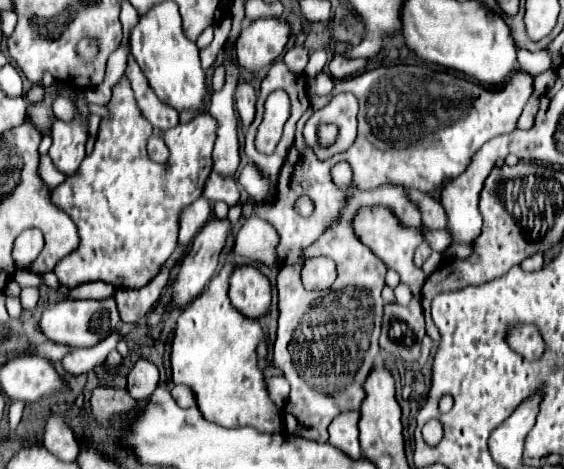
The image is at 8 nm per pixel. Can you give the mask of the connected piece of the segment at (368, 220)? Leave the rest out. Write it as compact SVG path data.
M362 208L362 210L356 214L354 230L356 230L356 234L360 234L360 240L362 240L364 244L368 244L378 258L384 260L384 264L386 264L388 268L392 268L392 270L396 270L396 272L400 274L400 280L402 280L404 284L408 284L410 290L412 290L412 294L418 298L426 274L414 266L412 256L414 256L414 250L422 244L424 236L422 236L420 232L416 232L416 230L400 228L400 224L396 222L396 218L394 218L386 208Z

